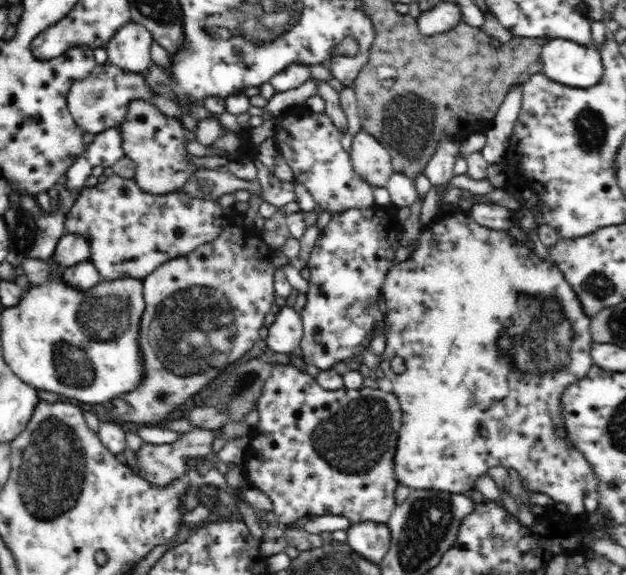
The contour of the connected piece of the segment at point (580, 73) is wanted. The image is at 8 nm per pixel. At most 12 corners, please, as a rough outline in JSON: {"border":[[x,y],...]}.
{"border":[[605,20],[590,22],[592,45],[551,37],[542,72],[573,88],[601,80]]}

